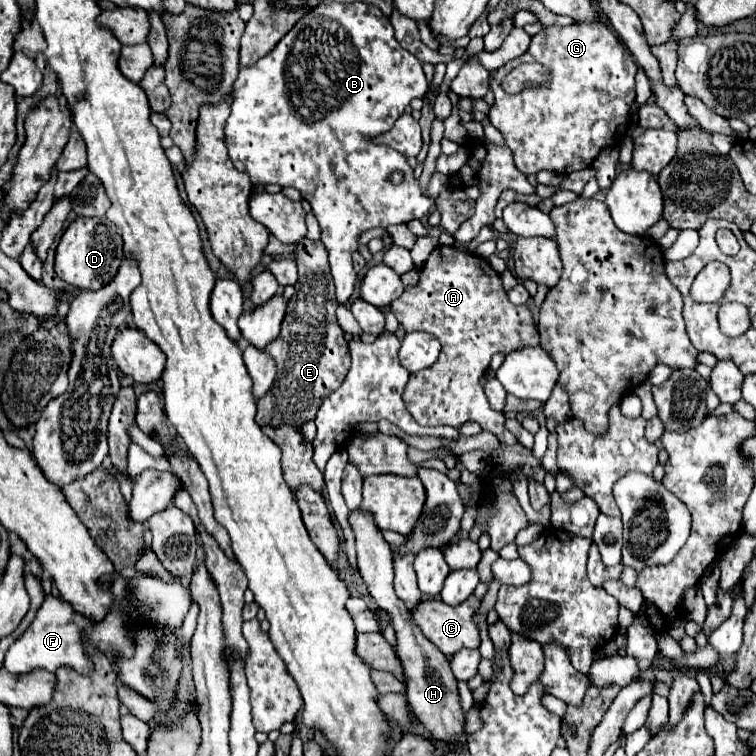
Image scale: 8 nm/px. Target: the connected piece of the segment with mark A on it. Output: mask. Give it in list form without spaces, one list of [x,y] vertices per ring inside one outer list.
[[[437,245],[421,269],[419,283],[415,287],[405,287],[403,295],[391,303],[391,311],[406,333],[429,333],[435,335],[435,339],[439,339],[441,343],[439,359],[431,367],[409,375],[409,381],[405,385],[403,401],[415,421],[419,425],[451,425],[455,429],[459,429],[467,421],[475,421],[483,427],[483,431],[497,435],[503,445],[515,445],[517,441],[513,433],[509,433],[509,429],[505,427],[505,415],[489,405],[479,379],[485,375],[495,353],[511,353],[523,347],[535,347],[539,345],[539,333],[535,329],[531,311],[525,305],[513,305],[507,299],[499,273],[479,255]]]

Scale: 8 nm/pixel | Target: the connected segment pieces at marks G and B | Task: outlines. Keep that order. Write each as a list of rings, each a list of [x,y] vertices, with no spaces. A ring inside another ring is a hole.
[[[573,23],[569,27],[561,27],[561,25],[543,27],[543,31],[531,37],[531,47],[523,57],[499,67],[491,77],[491,91],[495,93],[497,105],[489,109],[489,121],[497,131],[501,131],[505,145],[513,151],[515,167],[519,167],[519,171],[525,177],[537,175],[539,171],[569,175],[573,171],[591,167],[593,159],[605,147],[615,147],[625,137],[629,127],[629,111],[635,101],[637,69],[639,67],[633,55],[627,51],[627,47],[623,47],[621,39],[603,23],[581,23],[581,25]],[[533,61],[549,65],[551,85],[547,89],[527,89],[519,95],[507,95],[499,87],[499,81],[511,71],[511,67]]]
[[[321,3],[319,7],[309,11],[305,17],[301,17],[297,21],[297,25],[277,43],[277,47],[271,53],[261,57],[255,65],[243,67],[239,71],[239,77],[237,77],[235,85],[233,85],[235,95],[233,95],[233,103],[231,103],[231,115],[229,115],[227,123],[225,123],[225,143],[227,143],[229,157],[231,157],[233,165],[239,171],[245,171],[251,177],[251,183],[255,187],[257,185],[271,185],[271,183],[281,185],[281,187],[295,187],[295,189],[299,189],[303,199],[307,199],[311,203],[313,215],[317,217],[319,227],[321,227],[321,241],[323,241],[323,245],[325,245],[325,249],[329,253],[329,267],[331,267],[331,275],[333,275],[333,281],[335,281],[335,297],[337,297],[339,305],[347,305],[347,301],[349,301],[349,297],[353,293],[355,281],[357,281],[357,273],[353,271],[353,263],[351,263],[351,253],[357,251],[359,235],[363,231],[371,229],[371,227],[389,227],[389,225],[395,225],[395,223],[409,223],[411,219],[427,217],[431,207],[435,205],[437,195],[443,193],[445,189],[449,189],[447,175],[437,171],[431,177],[427,193],[423,193],[421,187],[419,187],[419,181],[413,177],[413,169],[409,167],[407,159],[403,155],[399,155],[399,151],[395,151],[393,147],[387,147],[387,145],[373,145],[371,143],[371,137],[387,133],[393,127],[393,123],[399,119],[399,115],[411,103],[411,99],[425,97],[427,89],[429,89],[429,83],[427,83],[427,79],[423,75],[421,61],[395,41],[393,27],[391,27],[389,19],[379,11],[379,7],[371,7],[367,3],[351,3],[351,5]],[[395,171],[403,173],[403,181],[401,183],[393,183],[391,181],[391,173],[395,173]]]

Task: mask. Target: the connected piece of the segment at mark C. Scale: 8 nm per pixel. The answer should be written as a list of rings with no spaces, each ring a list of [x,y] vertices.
[[[469,597],[467,603],[461,603],[457,607],[451,607],[451,605],[445,605],[441,599],[427,599],[427,601],[421,601],[417,605],[417,609],[411,613],[415,623],[421,627],[423,635],[435,643],[435,647],[445,655],[445,657],[451,657],[453,653],[457,653],[459,649],[467,647],[467,649],[477,649],[481,645],[481,637],[479,637],[479,627],[477,623],[473,621],[475,613],[479,611],[481,607],[481,599],[477,597]]]

